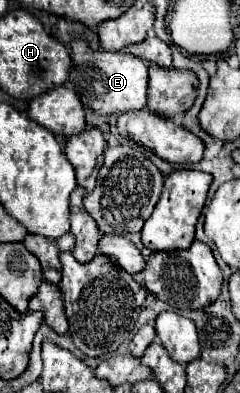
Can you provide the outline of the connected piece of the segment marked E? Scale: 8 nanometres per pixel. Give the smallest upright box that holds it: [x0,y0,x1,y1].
[66,40,148,114]

